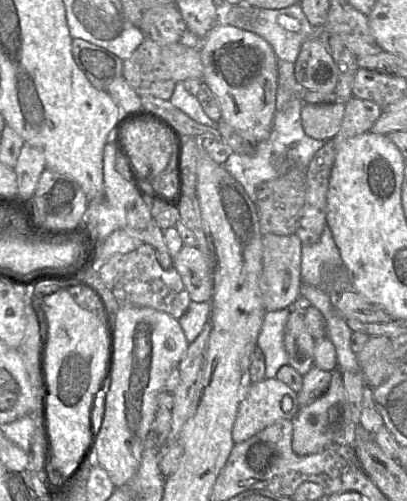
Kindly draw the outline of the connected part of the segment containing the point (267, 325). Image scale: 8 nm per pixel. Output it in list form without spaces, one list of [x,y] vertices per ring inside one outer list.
[[[290,309],[267,311],[257,339],[257,346],[265,357],[266,378],[275,378],[278,370],[288,364],[284,346],[285,326]]]

